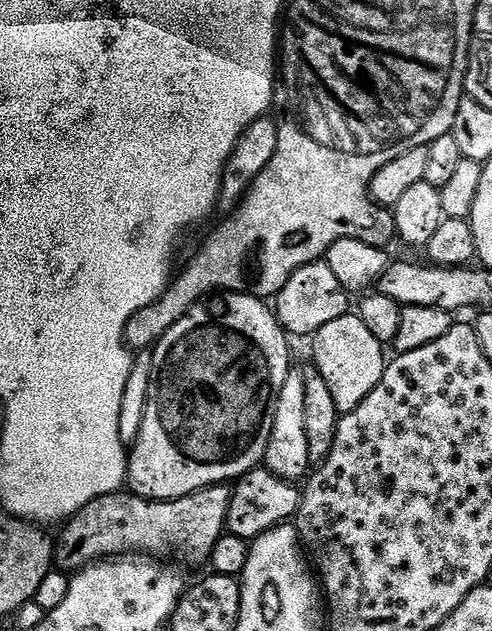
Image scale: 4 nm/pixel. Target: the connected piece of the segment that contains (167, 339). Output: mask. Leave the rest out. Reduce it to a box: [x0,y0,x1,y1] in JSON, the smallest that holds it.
[126,295,290,501]

